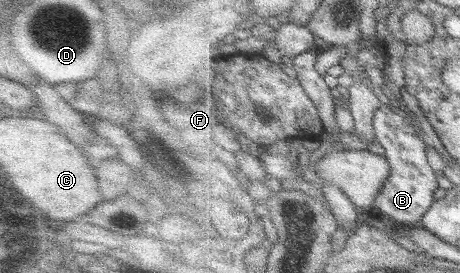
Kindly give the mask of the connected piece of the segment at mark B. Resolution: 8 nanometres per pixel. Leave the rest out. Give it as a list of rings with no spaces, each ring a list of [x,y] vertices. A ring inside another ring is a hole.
[[[383,105],[375,115],[376,139],[386,150],[385,157],[393,168],[393,175],[389,183],[383,187],[381,194],[377,197],[374,207],[378,208],[384,216],[388,216],[395,225],[402,227],[421,226],[424,215],[432,209],[436,201],[438,175],[434,167],[428,161],[428,145],[422,137],[418,137],[418,131],[414,125],[396,113],[391,105]]]

